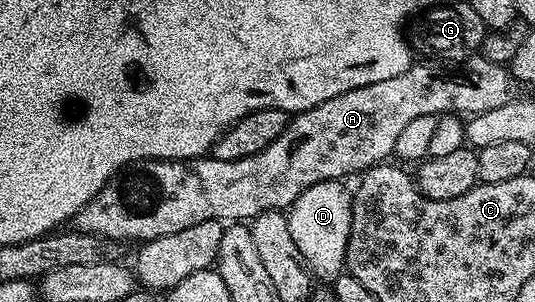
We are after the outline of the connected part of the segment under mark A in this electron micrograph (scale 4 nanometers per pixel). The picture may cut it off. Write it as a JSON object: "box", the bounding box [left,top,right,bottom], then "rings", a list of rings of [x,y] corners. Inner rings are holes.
{"box":[75,56,515,244],"rings":[[[480,56],[474,57],[472,62],[473,70],[467,71],[466,74],[452,74],[449,71],[452,69],[442,68],[437,64],[410,64],[399,76],[391,76],[391,80],[379,80],[375,84],[363,84],[363,88],[351,88],[351,92],[343,92],[313,110],[294,113],[289,119],[289,127],[283,132],[283,136],[279,136],[279,140],[267,144],[267,148],[263,148],[263,152],[255,152],[255,156],[243,156],[243,160],[219,160],[212,156],[180,160],[150,158],[130,165],[114,176],[78,212],[75,219],[76,229],[122,244],[144,244],[159,236],[171,236],[171,232],[183,232],[183,228],[192,228],[194,224],[203,224],[203,220],[241,224],[267,210],[284,211],[313,184],[319,184],[320,181],[345,180],[348,179],[348,174],[357,176],[375,165],[384,163],[388,159],[385,157],[393,154],[395,140],[399,140],[403,127],[419,116],[472,116],[513,101],[515,79],[502,63],[492,62]]]}

